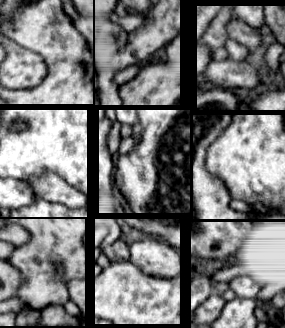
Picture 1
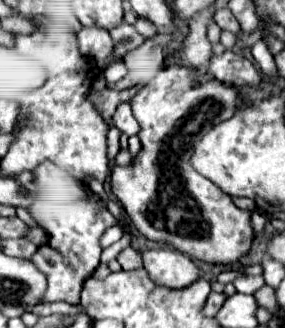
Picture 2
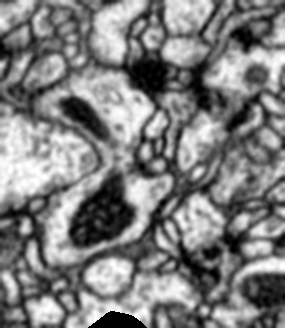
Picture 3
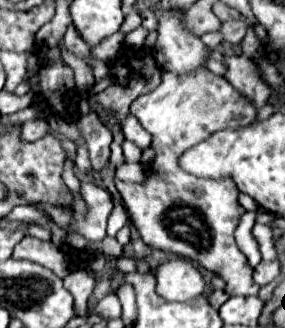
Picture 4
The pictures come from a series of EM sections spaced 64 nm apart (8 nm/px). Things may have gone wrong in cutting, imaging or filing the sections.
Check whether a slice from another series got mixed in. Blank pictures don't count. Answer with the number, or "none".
none

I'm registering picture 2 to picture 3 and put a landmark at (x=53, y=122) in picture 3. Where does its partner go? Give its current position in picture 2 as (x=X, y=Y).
(x=231, y=122)

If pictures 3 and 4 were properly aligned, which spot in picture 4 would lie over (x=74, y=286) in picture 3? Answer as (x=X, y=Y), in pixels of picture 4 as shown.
(x=210, y=286)

